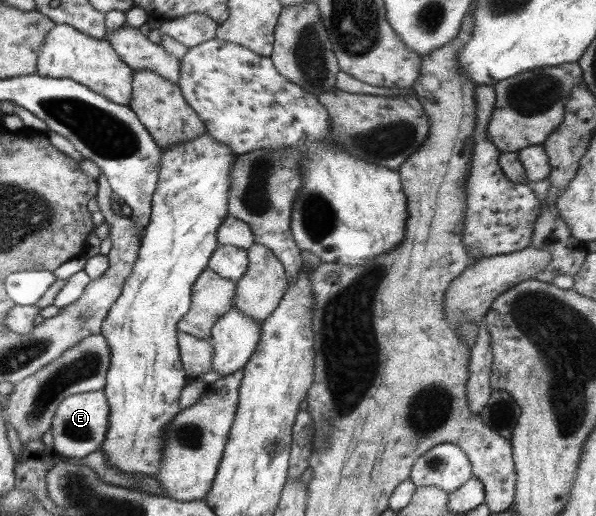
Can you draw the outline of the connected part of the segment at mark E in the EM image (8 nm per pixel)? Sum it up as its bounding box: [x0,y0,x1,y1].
[51,391,108,459]

